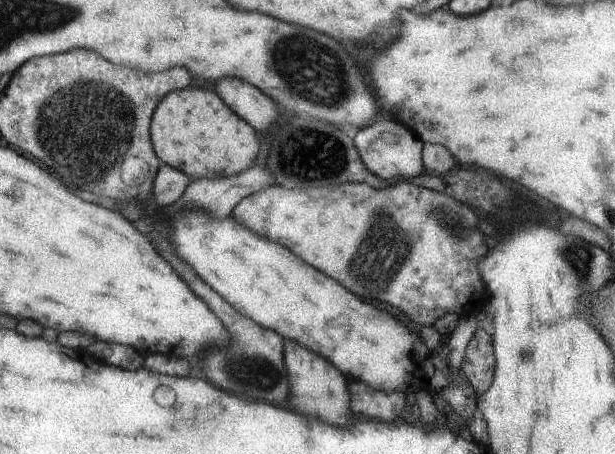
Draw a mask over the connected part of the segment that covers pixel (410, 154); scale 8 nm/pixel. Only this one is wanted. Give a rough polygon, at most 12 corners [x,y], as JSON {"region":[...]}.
{"region":[[396,119],[353,137],[362,162],[382,180],[422,172],[425,143]]}

